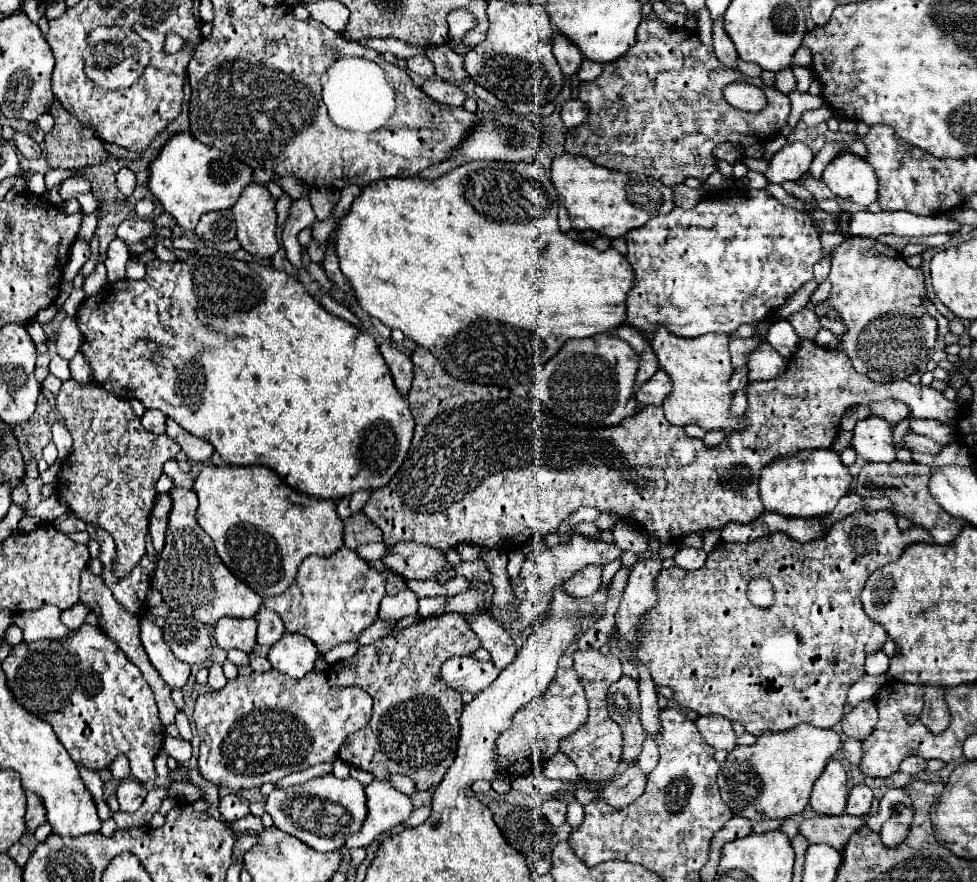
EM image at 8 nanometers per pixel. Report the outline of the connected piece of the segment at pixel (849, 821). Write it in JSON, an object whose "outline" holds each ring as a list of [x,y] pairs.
{"outline":[[[874,798],[873,804],[868,815],[864,817],[852,817],[852,815],[834,815],[834,817],[822,817],[822,815],[816,815],[816,817],[810,817],[810,819],[804,819],[802,825],[800,825],[800,833],[810,841],[810,843],[826,843],[830,847],[836,847],[836,849],[844,849],[844,845],[848,843],[850,835],[860,829],[868,817],[876,815],[876,811],[879,809],[879,800]]]}

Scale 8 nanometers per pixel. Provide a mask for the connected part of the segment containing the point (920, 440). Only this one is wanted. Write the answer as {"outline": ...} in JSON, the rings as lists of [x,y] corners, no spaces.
{"outline":[[[912,431],[904,437],[904,443],[908,445],[910,451],[930,453],[930,455],[938,455],[938,453],[944,449],[944,445],[940,445],[940,443],[928,439],[928,437],[924,437],[924,435],[916,435],[916,433],[912,433]]]}

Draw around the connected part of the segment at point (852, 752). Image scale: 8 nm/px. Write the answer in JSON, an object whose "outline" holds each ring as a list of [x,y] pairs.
{"outline":[[[846,737],[846,739],[842,741],[842,751],[844,751],[844,757],[846,757],[850,763],[854,763],[854,765],[860,763],[860,759],[862,759],[862,745],[860,745],[858,739]]]}

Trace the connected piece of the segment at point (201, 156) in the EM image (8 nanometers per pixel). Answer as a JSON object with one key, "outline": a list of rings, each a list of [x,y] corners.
{"outline":[[[180,133],[174,135],[164,145],[158,159],[152,161],[148,187],[162,203],[164,211],[172,215],[186,233],[192,233],[204,213],[234,207],[244,187],[248,187],[250,183],[254,183],[254,171],[248,165],[240,163],[224,151],[196,141],[192,135]]]}

